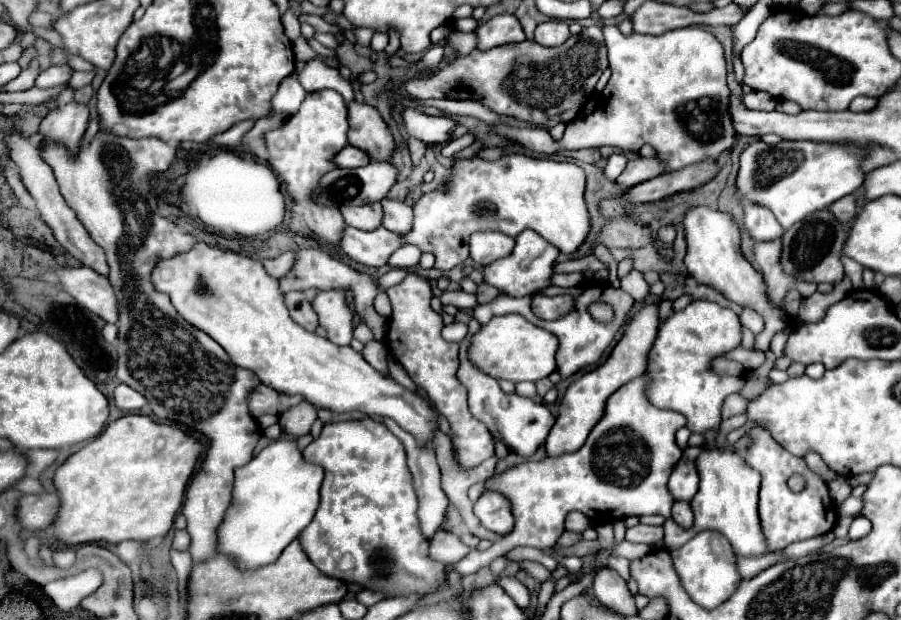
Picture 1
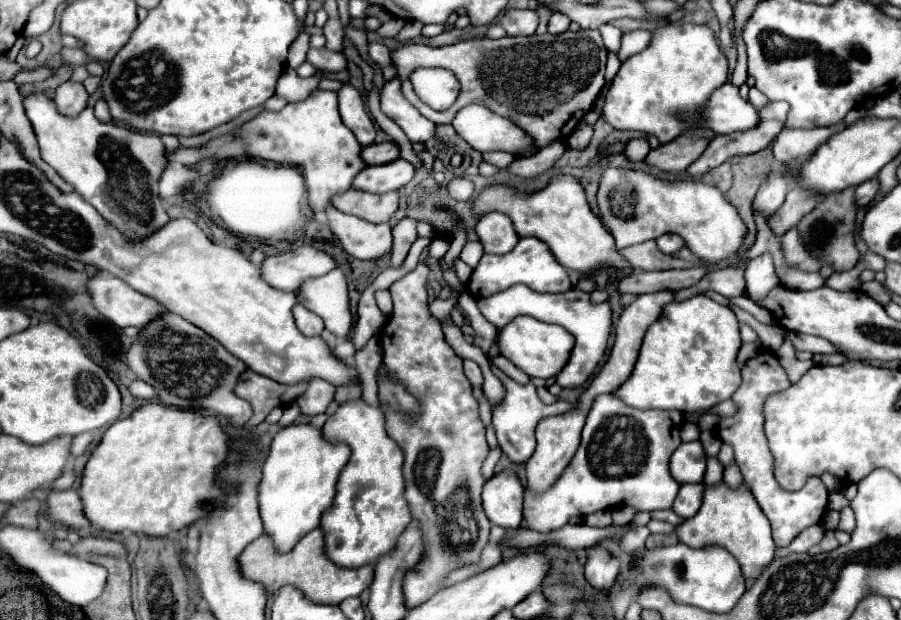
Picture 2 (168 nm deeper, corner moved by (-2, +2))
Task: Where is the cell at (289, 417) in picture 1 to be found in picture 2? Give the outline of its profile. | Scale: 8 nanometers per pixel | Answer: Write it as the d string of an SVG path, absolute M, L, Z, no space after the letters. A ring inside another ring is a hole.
M316 378L310 382L308 390L304 392L304 396L300 396L300 400L296 400L296 404L300 406L300 412L304 416L318 416L318 414L324 414L328 404L332 402L334 398L334 386Z

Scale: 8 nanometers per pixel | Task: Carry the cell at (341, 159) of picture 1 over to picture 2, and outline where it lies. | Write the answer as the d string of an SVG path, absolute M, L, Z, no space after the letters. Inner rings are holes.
M384 142L384 144L370 144L370 146L364 146L360 150L360 158L364 160L364 164L384 164L384 162L390 162L390 160L396 160L398 158L398 144L394 142Z

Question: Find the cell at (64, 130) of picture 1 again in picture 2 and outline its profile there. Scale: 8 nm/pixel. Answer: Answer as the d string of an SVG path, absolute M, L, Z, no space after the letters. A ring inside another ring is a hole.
M64 82L54 94L54 104L56 104L58 112L64 116L70 116L70 118L78 116L86 108L86 102L88 102L88 94L82 84Z

